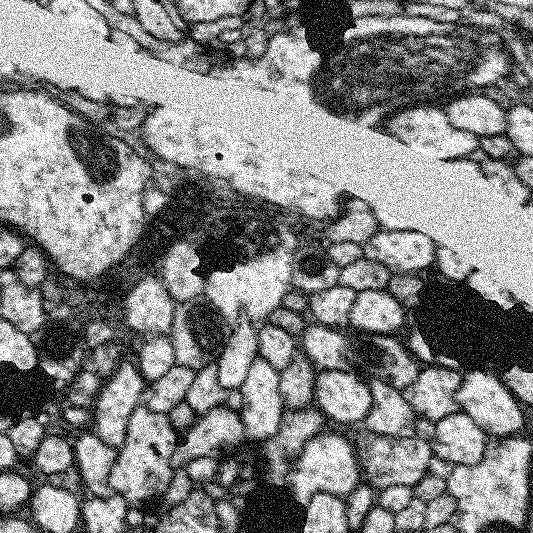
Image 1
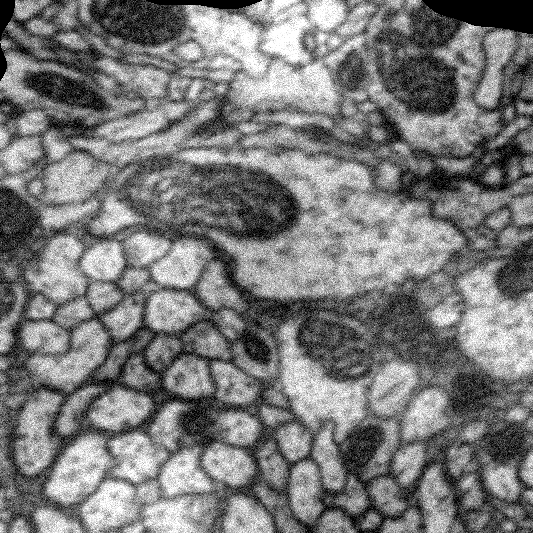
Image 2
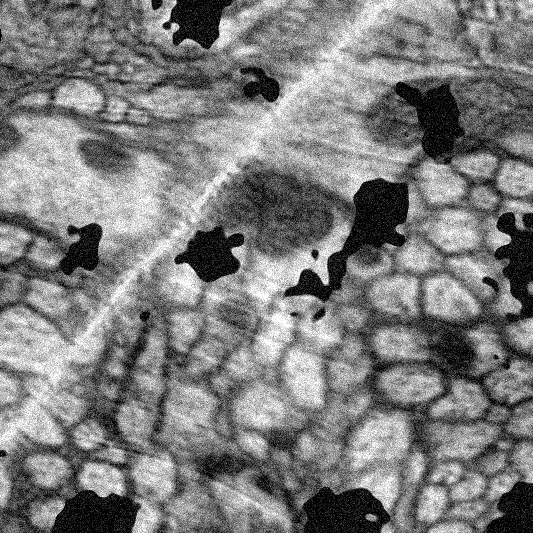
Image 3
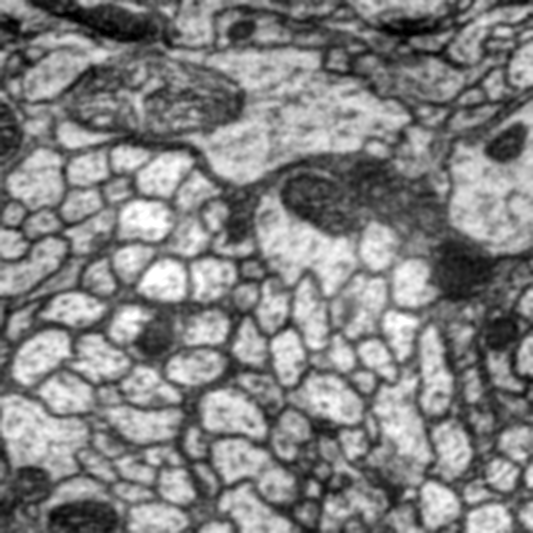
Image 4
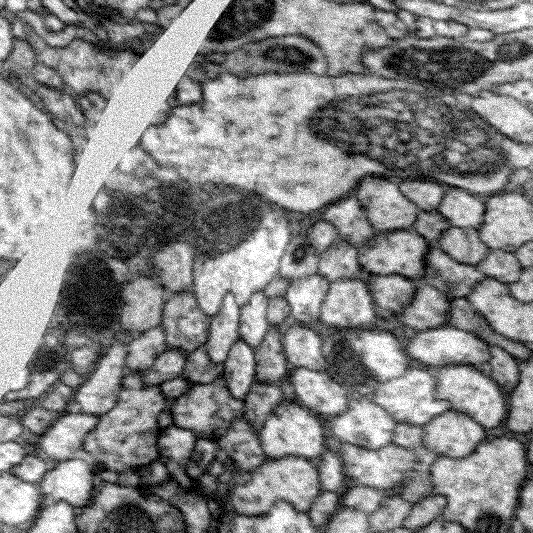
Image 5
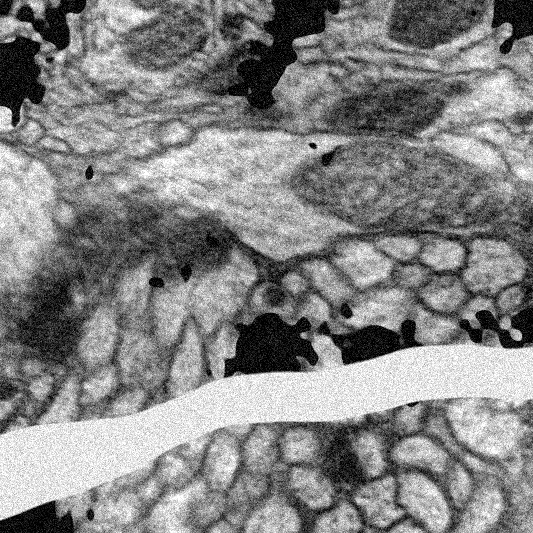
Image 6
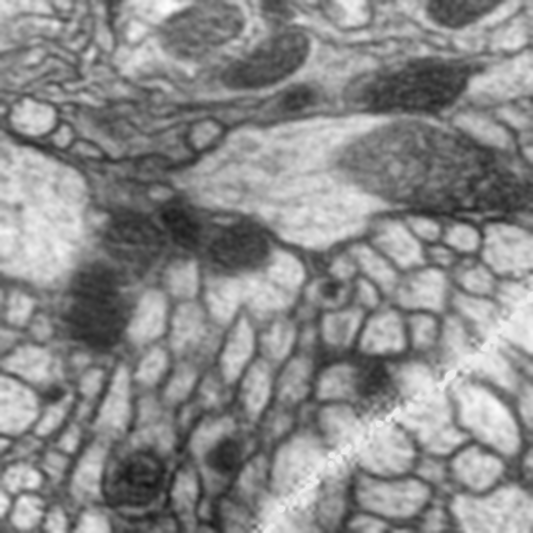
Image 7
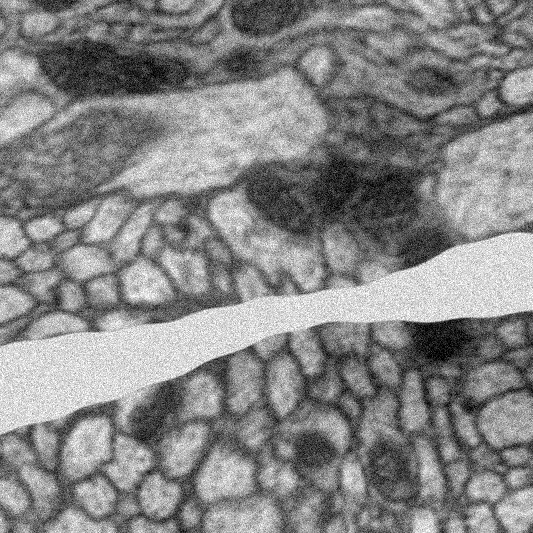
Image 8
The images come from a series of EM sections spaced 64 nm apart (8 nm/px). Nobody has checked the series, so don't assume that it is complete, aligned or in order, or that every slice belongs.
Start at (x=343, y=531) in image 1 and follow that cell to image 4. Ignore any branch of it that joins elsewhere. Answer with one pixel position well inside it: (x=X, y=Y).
(x=235, y=458)

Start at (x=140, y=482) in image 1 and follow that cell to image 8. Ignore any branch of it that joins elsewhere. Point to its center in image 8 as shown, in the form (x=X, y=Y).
(x=390, y=464)

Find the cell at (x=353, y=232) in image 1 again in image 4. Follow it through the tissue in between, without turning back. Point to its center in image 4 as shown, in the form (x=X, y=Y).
(x=189, y=197)

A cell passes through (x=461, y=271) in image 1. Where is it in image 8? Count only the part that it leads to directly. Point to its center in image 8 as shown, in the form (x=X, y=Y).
(x=38, y=284)

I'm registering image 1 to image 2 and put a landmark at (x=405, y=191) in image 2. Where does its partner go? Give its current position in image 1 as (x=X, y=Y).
(x=239, y=58)

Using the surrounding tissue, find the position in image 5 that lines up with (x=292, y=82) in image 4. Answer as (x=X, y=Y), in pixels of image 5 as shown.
(x=236, y=111)

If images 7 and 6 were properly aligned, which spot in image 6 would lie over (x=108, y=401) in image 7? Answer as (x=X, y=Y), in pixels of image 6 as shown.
(x=57, y=402)

